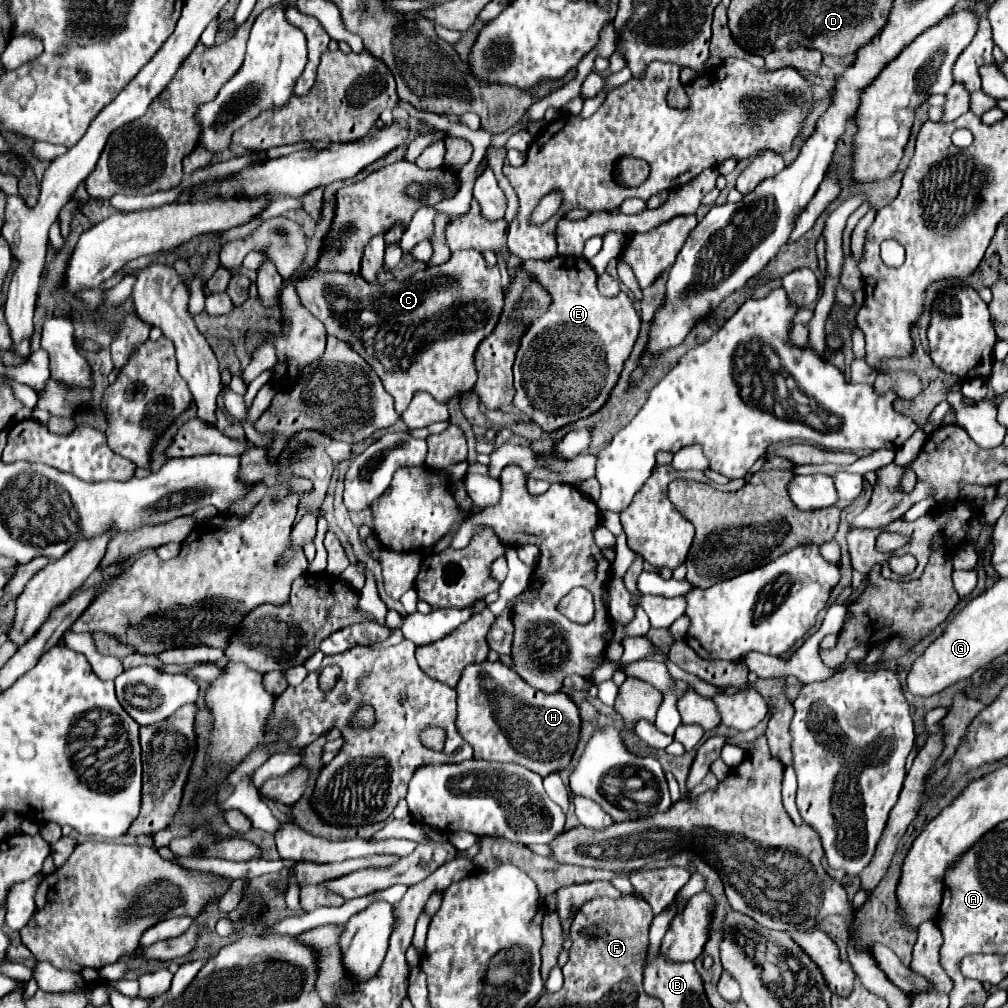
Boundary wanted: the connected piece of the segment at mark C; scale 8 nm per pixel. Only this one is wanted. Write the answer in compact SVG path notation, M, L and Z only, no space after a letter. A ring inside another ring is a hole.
M284 216L264 220L250 236L240 240L240 248L230 248L230 242L224 244L220 248L220 266L234 272L242 266L242 260L248 252L266 254L274 262L280 276L286 282L294 284L300 304L326 326L326 332L348 342L372 366L372 370L380 376L386 392L394 398L394 406L398 414L402 414L408 408L416 392L428 392L438 402L446 404L452 396L464 396L474 386L476 348L486 336L494 332L504 308L500 270L498 266L488 268L480 252L476 250L452 252L450 260L440 266L432 266L412 274L410 278L392 280L386 284L366 282L362 276L342 274L342 272L320 272L320 270L300 272L300 264L306 258L306 236L300 224Z

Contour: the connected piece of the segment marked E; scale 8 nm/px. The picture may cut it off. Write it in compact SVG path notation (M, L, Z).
M584 258L526 260L522 268L550 294L552 304L544 316L530 322L520 340L514 360L514 406L534 418L544 432L554 432L608 402L638 338L640 318L624 292L614 298L598 292L596 272Z

